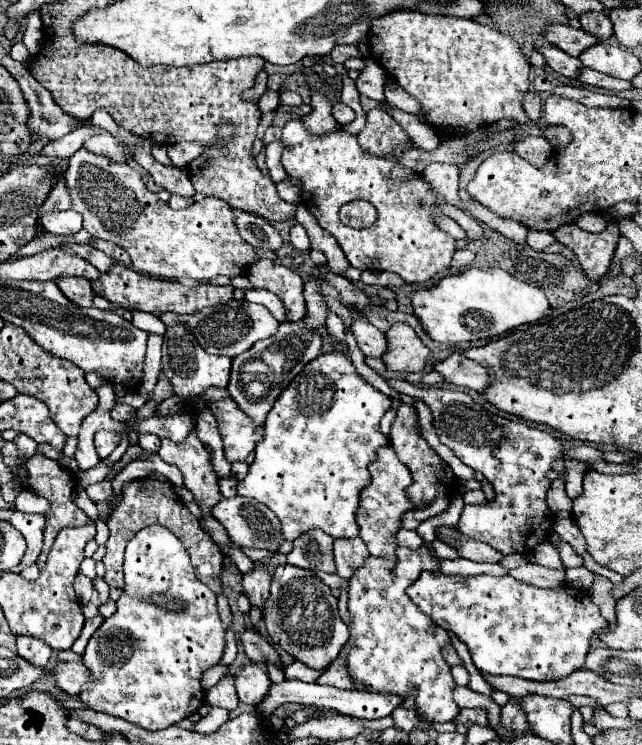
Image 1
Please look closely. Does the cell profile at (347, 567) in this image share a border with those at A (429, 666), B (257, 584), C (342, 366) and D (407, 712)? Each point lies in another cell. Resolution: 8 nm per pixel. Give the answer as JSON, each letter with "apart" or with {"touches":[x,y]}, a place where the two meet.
{"A":{"touches":[359,568]},"B":"apart","C":{"touches":[346,537]},"D":"apart"}

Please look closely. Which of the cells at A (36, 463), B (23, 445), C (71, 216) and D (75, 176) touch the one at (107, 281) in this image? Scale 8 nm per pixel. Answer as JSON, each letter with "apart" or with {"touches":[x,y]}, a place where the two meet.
{"A":"apart","B":"apart","C":"apart","D":{"touches":[153,276]}}

